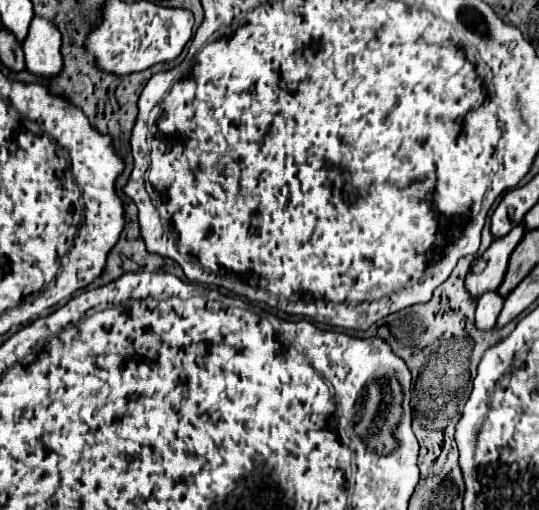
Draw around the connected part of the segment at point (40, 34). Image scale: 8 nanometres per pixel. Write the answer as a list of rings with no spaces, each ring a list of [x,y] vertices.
[[[34,19],[30,25],[30,35],[26,37],[24,55],[26,69],[44,79],[52,79],[62,73],[62,55],[60,55],[60,31],[54,23],[44,19]]]

